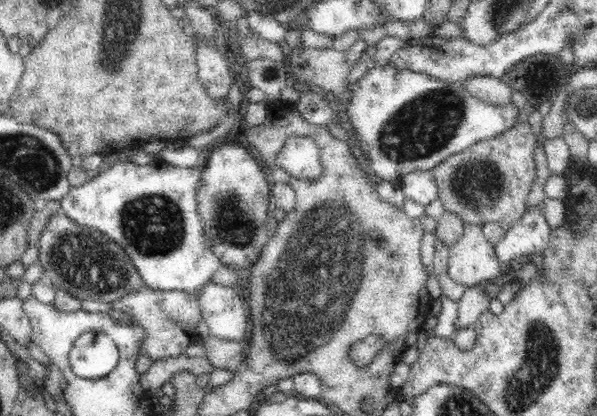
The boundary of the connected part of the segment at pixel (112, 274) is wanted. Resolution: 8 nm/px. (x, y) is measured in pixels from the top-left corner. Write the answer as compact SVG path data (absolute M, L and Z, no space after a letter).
M61 210L50 217L38 242L42 276L54 290L65 289L81 300L113 303L125 294L143 288L144 282L137 267L121 245L98 230L78 225Z

